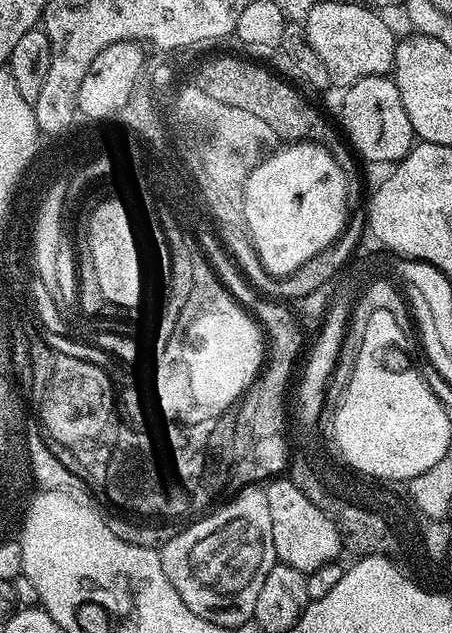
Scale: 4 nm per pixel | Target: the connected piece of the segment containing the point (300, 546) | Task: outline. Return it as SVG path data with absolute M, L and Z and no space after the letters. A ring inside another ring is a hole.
M269 480L264 494L270 507L270 527L274 531L274 551L279 564L289 565L307 575L341 556L337 522L316 507L291 480Z

